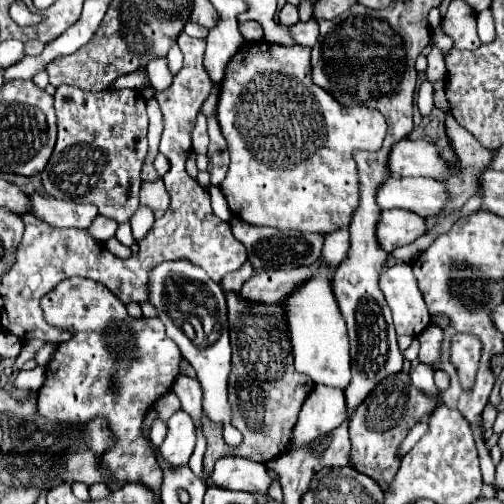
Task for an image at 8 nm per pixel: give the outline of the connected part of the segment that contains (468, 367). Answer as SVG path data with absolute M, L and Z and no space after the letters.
M457 333L451 339L449 361L457 369L461 387L473 387L475 375L479 369L479 361L481 361L481 349L483 349L483 345L481 345L479 337L475 337L475 335Z

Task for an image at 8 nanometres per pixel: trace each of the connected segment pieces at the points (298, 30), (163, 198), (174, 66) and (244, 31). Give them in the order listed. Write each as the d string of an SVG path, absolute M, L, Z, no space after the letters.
M313 19L307 21L307 23L299 21L297 25L291 27L291 31L293 31L291 35L295 37L295 41L301 43L301 45L307 45L307 47L313 47L317 37L319 37L319 27L317 27L317 23Z
M163 181L143 183L141 185L141 203L149 205L155 213L155 217L163 217L163 213L169 209L169 193L163 185Z
M173 43L173 45L171 45L171 49L169 49L169 53L167 53L167 67L169 67L171 75L179 73L181 65L183 65L183 55L181 55L181 49L177 47L177 43Z
M245 21L239 23L239 31L245 39L263 39L263 29L257 21Z

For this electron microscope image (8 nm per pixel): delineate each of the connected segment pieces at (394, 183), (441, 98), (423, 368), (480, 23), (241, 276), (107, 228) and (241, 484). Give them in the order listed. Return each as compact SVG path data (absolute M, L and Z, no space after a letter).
M389 177L377 191L381 209L407 209L421 217L439 215L445 209L449 191L443 181L423 177Z
M433 81L433 101L435 101L435 107L441 109L441 111L449 111L451 107L447 105L447 99L445 99L445 81Z
M419 363L415 369L411 369L411 381L413 381L421 391L425 391L427 395L433 395L433 397L439 399L439 389L437 389L435 383L433 383L433 373L435 373L435 371L433 371L429 365Z
M481 11L477 17L477 29L481 43L491 43L495 39L495 21L491 11Z
M245 261L245 263L241 265L241 269L237 269L235 273L229 273L229 275L225 275L225 277L223 277L221 287L223 287L223 289L229 289L229 291L239 293L239 291L241 291L241 287L243 287L243 283L245 283L251 275L253 275L253 267L251 267L251 263L249 263L249 261Z
M99 215L99 217L91 223L91 227L89 227L87 231L89 231L97 241L105 243L109 237L113 237L113 235L115 235L117 227L119 227L119 223L117 223L117 221L111 221L111 219L107 219L107 217Z
M223 457L215 463L211 473L211 485L229 491L249 491L253 495L265 495L271 485L269 471L263 463L255 463L239 457Z

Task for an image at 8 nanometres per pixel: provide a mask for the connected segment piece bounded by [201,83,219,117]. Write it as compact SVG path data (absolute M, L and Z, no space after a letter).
M213 83L213 87L211 87L211 93L209 93L209 99L203 103L203 107L201 107L201 113L205 115L205 117L211 117L215 111L217 111L217 91L219 91L219 87L217 87L217 83Z

